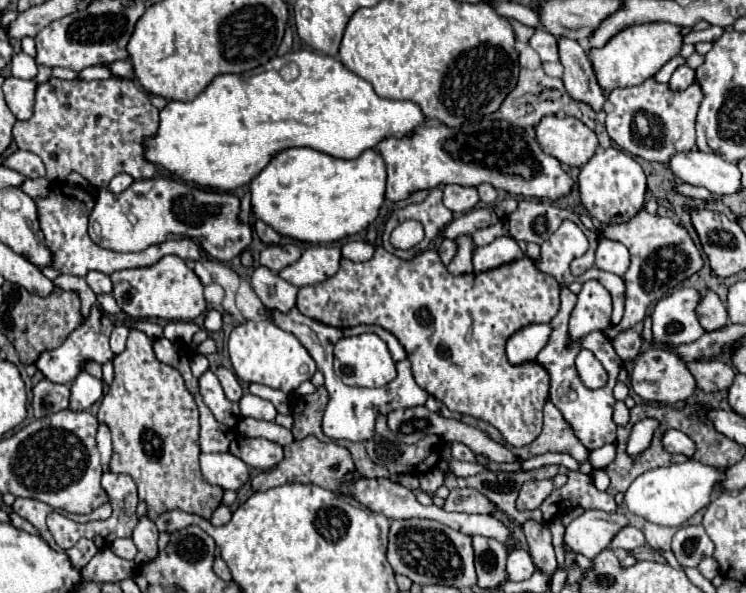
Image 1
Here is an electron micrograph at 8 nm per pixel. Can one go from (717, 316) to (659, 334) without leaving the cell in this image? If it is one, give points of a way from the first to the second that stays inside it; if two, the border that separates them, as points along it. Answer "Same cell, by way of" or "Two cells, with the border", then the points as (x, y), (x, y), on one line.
Two cells, with the border (700, 291), (701, 299), (697, 306), (697, 316), (698, 321), (700, 321), (705, 331)

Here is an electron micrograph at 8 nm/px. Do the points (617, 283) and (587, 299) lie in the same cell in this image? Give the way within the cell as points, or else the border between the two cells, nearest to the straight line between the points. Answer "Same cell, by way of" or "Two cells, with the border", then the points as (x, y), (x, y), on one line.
Two cells, with the border (582, 284), (589, 280), (596, 280), (610, 293), (613, 305), (611, 324)

